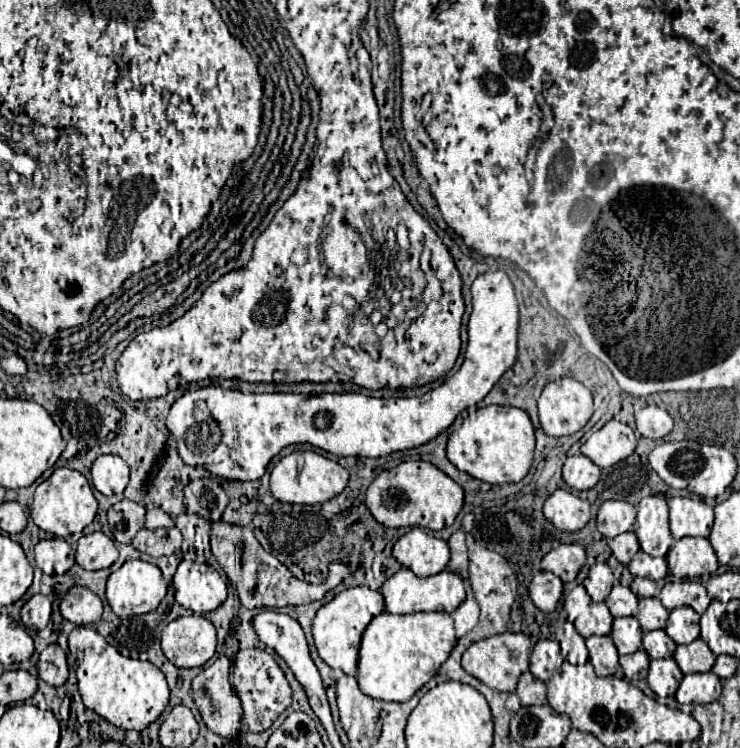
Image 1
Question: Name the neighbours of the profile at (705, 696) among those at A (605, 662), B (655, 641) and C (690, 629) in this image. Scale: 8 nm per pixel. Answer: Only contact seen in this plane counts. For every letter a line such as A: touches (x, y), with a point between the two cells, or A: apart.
A: apart
B: apart
C: apart

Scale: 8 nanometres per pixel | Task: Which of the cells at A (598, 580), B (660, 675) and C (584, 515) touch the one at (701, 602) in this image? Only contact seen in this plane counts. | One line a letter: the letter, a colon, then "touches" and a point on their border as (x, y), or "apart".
A: apart
B: apart
C: apart

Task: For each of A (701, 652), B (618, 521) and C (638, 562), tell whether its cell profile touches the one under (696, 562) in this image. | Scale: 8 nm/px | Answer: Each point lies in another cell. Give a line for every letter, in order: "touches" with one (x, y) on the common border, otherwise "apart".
A: apart
B: apart
C: touches (667, 566)

